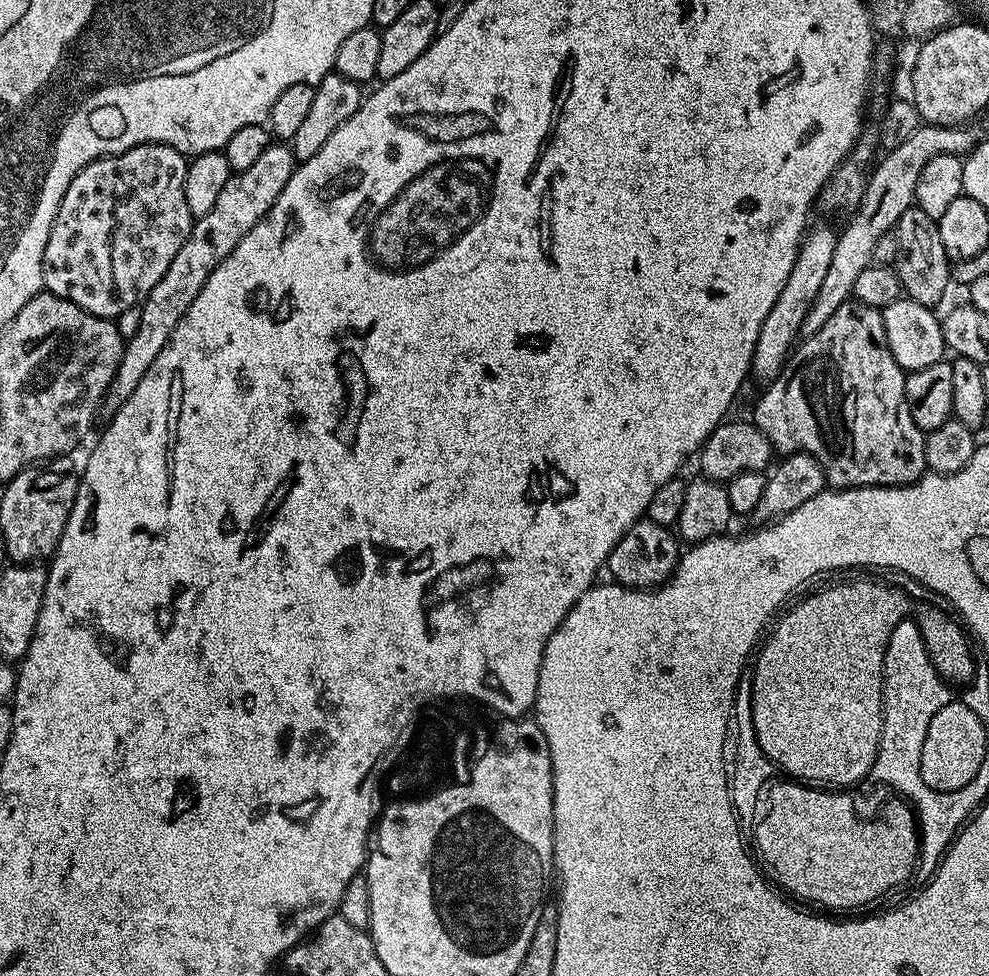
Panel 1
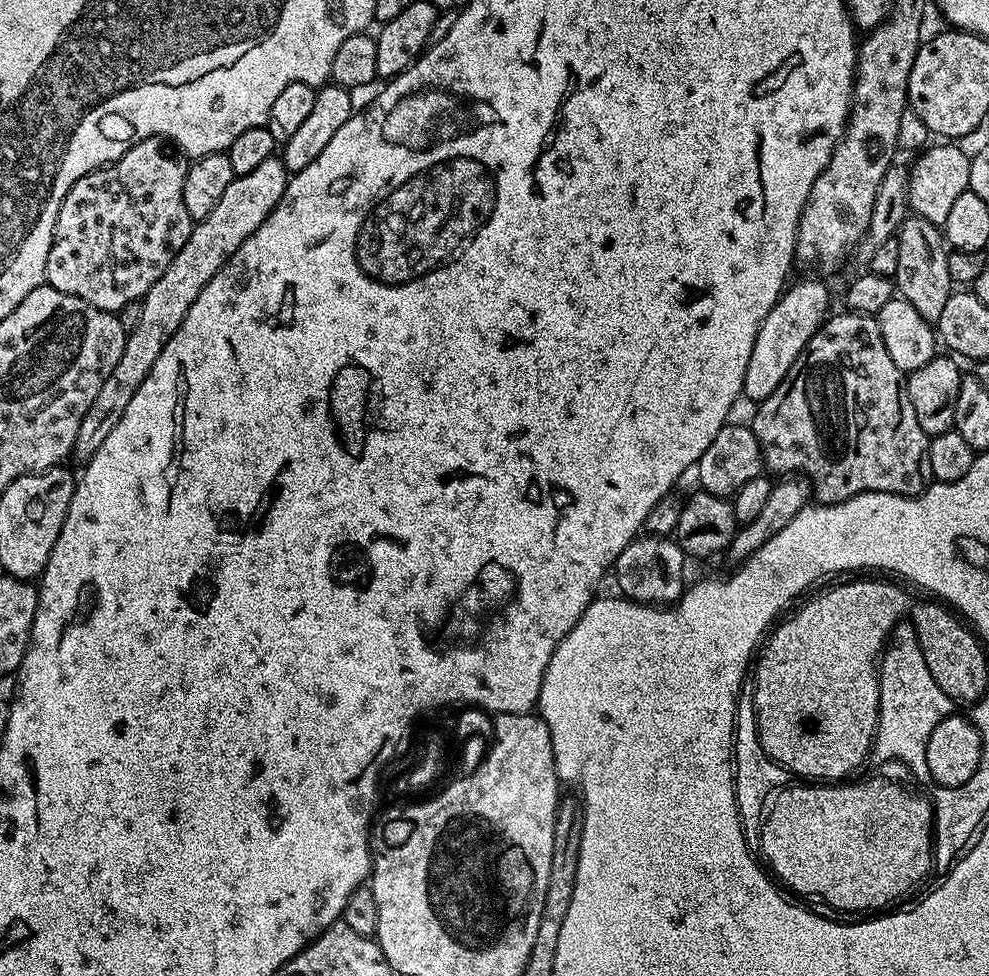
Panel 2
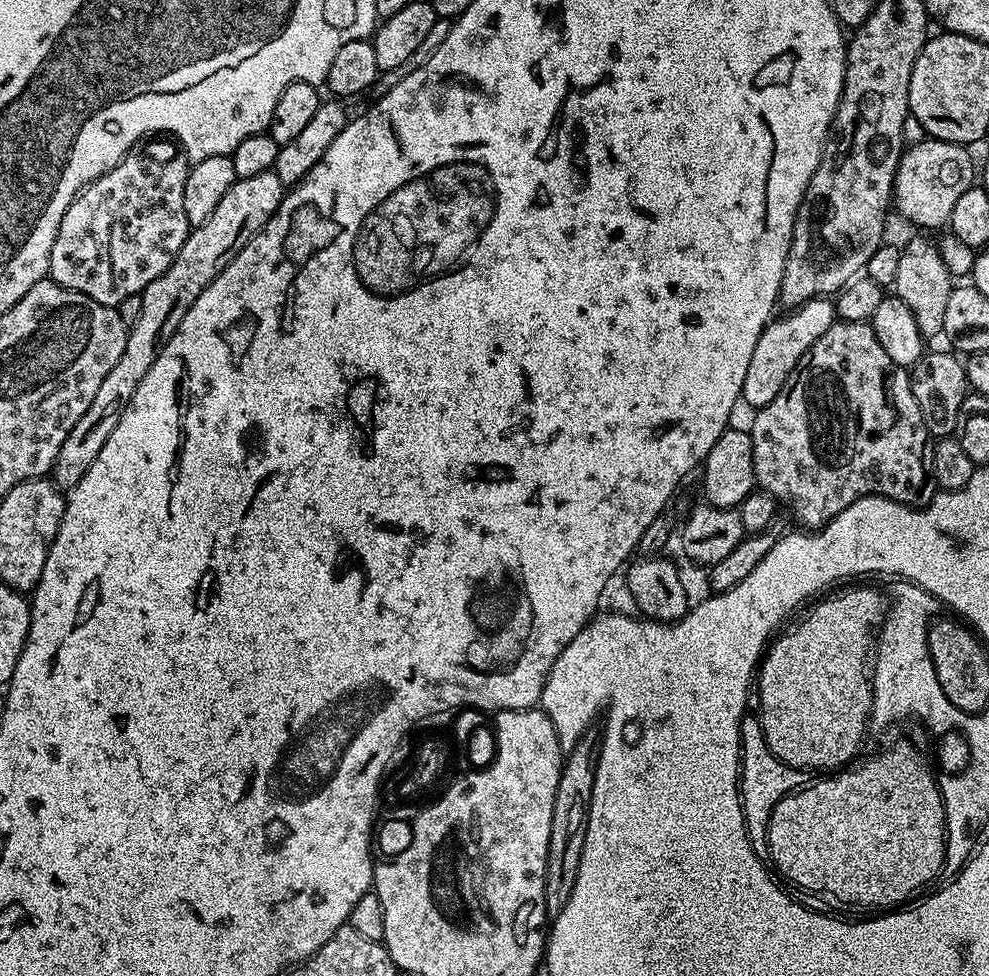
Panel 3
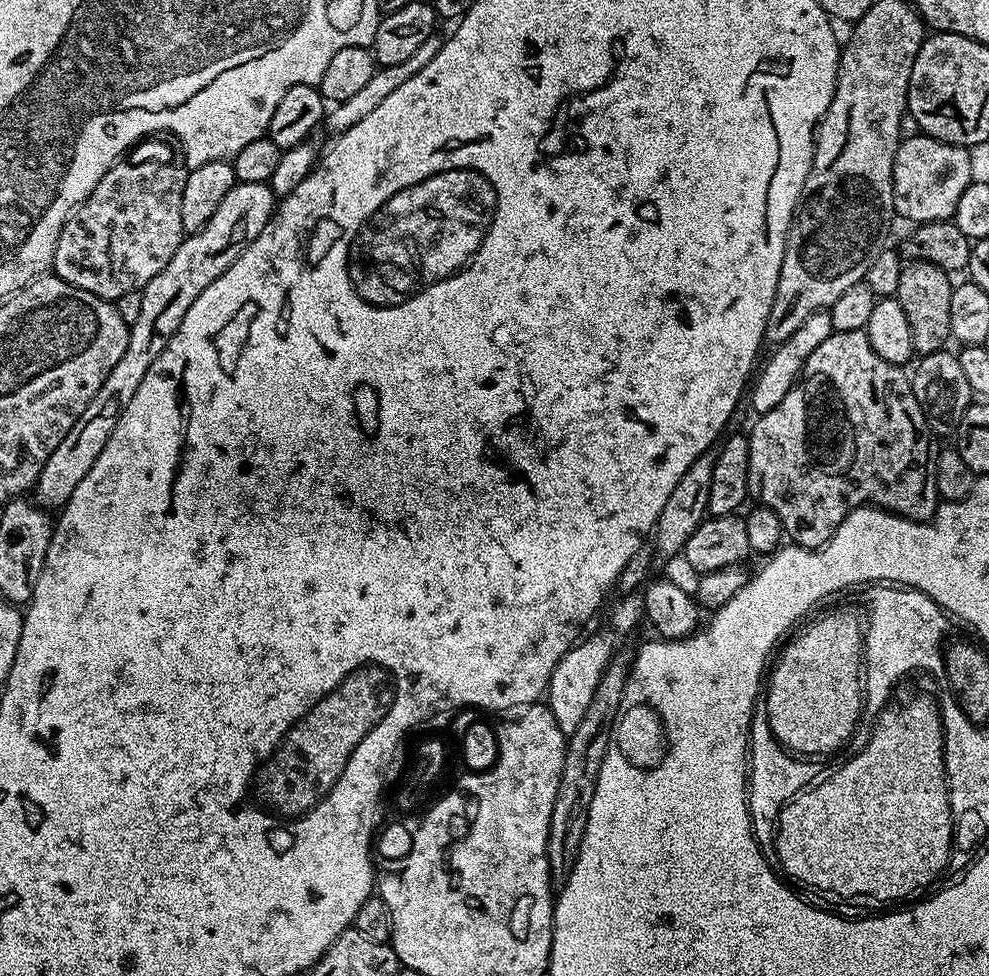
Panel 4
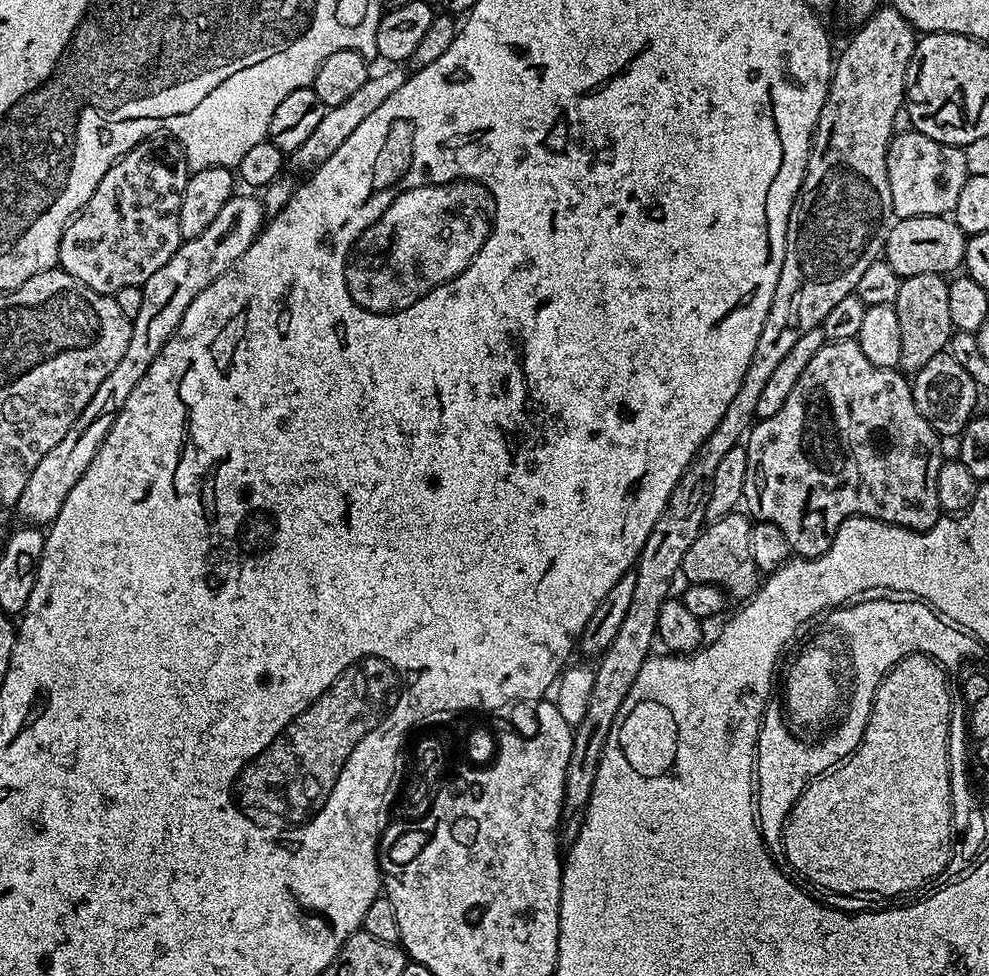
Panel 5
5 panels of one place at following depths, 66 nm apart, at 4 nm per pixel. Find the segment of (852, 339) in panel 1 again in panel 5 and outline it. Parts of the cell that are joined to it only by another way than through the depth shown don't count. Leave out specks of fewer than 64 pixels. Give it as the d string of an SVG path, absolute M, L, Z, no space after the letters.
M830 340L806 362L802 378L794 382L790 398L778 414L757 419L747 437L748 461L743 503L760 520L768 520L786 534L797 557L821 556L836 536L840 524L851 516L869 516L909 532L925 532L941 518L938 470L941 437L918 414L912 386L905 373L874 366L854 340Z

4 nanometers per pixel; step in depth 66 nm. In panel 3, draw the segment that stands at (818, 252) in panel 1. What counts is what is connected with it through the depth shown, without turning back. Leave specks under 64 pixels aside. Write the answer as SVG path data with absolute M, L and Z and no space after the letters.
M816 296L808 300L801 308L795 309L785 320L773 319L762 330L762 338L758 338L758 346L754 346L754 354L750 358L750 366L746 370L746 382L742 382L740 391L743 403L748 403L752 410L765 408L793 379L794 373L800 367L808 351L830 330L830 326L836 323L835 303L831 299Z

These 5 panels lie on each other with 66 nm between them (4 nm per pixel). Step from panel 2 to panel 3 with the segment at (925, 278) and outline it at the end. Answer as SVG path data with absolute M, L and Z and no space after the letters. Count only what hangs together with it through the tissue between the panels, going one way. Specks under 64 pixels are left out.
M916 234L908 245L903 245L898 258L898 278L894 285L894 294L910 306L910 314L914 314L914 322L918 322L918 330L925 338L940 336L946 322L946 301L954 287L954 277L948 272L946 262L942 258L939 247L927 240L927 235Z

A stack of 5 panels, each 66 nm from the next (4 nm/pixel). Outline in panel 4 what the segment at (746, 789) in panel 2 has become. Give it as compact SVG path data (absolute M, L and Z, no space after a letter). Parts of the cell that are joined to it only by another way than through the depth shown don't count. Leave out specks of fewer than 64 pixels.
M760 706L752 711L751 726L748 728L748 751L748 812L751 814L752 833L755 834L760 852L772 864L777 861L775 831L781 809L793 796L809 787L818 773L813 761L783 748L773 736L766 710Z

